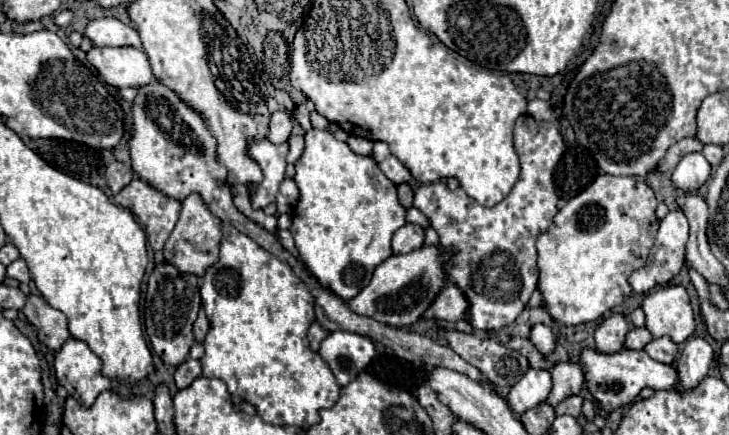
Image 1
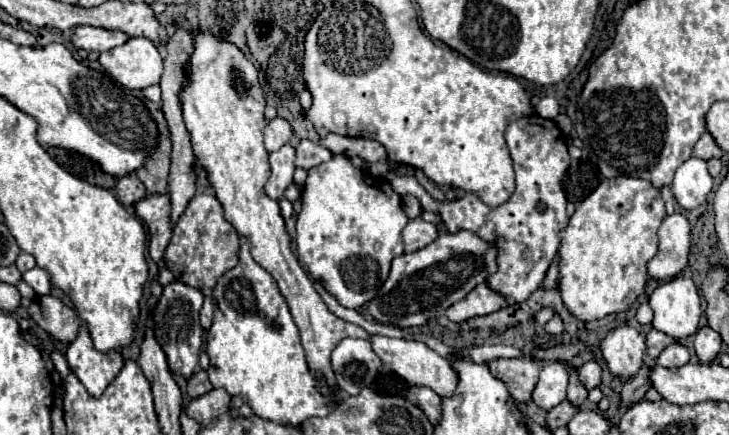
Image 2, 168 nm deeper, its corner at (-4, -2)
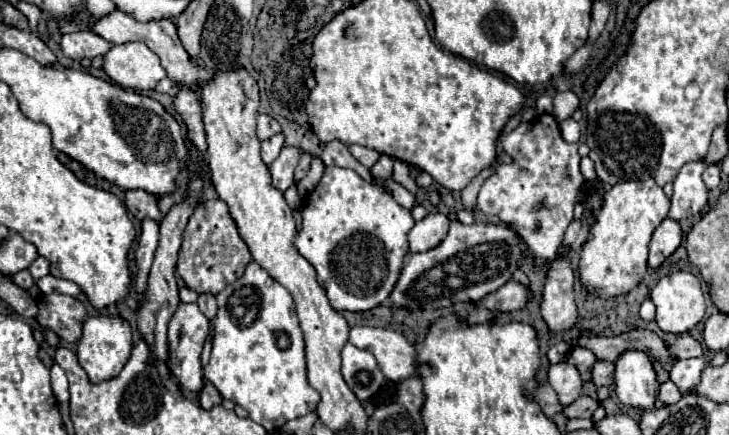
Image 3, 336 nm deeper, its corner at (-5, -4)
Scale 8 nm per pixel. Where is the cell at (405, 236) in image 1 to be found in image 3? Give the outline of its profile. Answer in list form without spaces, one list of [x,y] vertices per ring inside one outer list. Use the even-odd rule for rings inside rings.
[[[439,211],[429,213],[425,219],[417,221],[415,227],[409,231],[409,253],[433,249],[435,245],[439,245],[439,241],[443,241],[447,229],[449,229],[447,215]]]

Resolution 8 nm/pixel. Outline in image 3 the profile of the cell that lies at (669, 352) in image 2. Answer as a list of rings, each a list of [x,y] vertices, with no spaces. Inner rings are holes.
[[[701,357],[677,359],[671,367],[669,377],[679,387],[681,393],[689,393],[699,383],[699,377],[701,377],[703,369],[705,369],[705,361]]]

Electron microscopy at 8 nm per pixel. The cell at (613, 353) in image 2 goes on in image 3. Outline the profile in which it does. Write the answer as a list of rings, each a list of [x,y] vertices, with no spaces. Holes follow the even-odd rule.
[[[627,349],[615,361],[615,393],[623,405],[649,409],[655,405],[659,383],[651,359],[639,349]]]

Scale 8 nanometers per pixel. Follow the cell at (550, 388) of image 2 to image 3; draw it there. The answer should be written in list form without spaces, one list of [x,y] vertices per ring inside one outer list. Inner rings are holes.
[[[565,361],[549,367],[547,381],[555,389],[555,393],[559,397],[559,403],[565,405],[565,407],[571,405],[581,395],[581,389],[583,389],[579,371],[573,365],[565,363]]]

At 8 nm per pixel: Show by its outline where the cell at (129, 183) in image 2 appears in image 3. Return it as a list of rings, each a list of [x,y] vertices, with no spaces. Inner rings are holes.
[[[143,189],[125,191],[125,207],[137,219],[145,219],[145,217],[151,217],[151,219],[157,219],[157,221],[163,219],[161,211],[157,209],[157,199]]]

